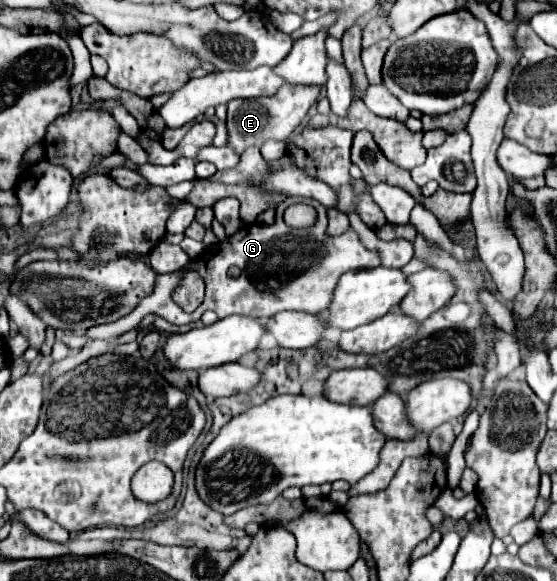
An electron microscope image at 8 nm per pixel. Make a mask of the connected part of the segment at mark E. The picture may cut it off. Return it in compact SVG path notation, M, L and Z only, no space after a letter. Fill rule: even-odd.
M284 84L276 96L272 98L256 98L256 100L230 100L228 104L228 134L230 134L230 146L242 154L246 146L250 144L264 144L266 140L274 138L274 140L288 140L288 136L296 130L296 126L302 124L302 120L306 118L310 106L318 100L322 88L314 88L314 86L292 86L292 84Z

